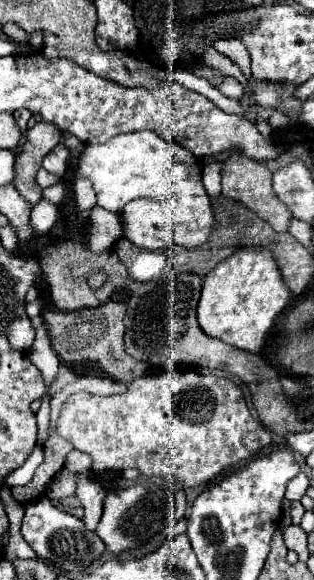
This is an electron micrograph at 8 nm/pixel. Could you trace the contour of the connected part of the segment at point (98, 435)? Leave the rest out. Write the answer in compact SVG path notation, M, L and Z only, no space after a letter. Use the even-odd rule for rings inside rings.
M172 370L158 376L142 376L134 380L122 396L94 396L78 392L64 402L56 430L58 436L66 438L76 450L86 452L92 458L92 472L96 474L136 468L144 478L164 474L176 476L184 488L198 488L218 476L226 466L246 460L272 444L270 432L252 418L242 390L232 380L212 374L202 376L194 370Z

